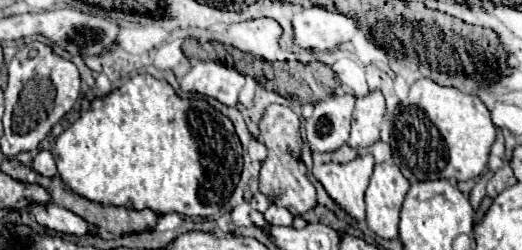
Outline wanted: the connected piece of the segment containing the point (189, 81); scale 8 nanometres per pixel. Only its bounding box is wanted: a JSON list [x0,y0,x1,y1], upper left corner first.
[180,62,244,106]

